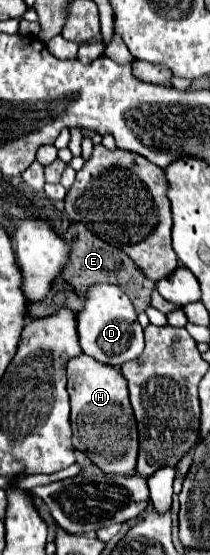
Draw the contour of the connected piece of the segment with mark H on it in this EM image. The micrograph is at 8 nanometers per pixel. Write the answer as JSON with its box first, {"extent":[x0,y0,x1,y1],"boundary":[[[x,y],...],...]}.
{"extent":[67,353,139,475],"boundary":[[[83,353],[67,363],[67,391],[71,397],[75,449],[85,453],[107,475],[133,473],[139,453],[139,431],[129,403],[127,379],[121,377],[119,369],[103,365]]]}

